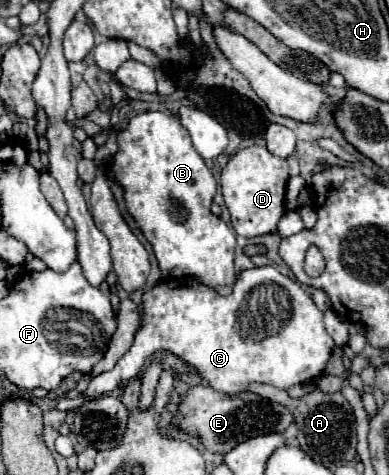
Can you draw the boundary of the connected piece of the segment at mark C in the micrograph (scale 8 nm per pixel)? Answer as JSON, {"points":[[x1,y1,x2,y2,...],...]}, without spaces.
{"points":[[262,266,262,268,252,268,244,270,230,296,220,296,212,288,204,284,194,284,194,286,180,286,170,290,170,282,160,282,152,290,144,294,144,320,140,330,136,332,132,348,124,354,124,358,108,372,98,374,90,380,88,388,76,396,76,398,62,398,56,404,56,410,62,412,76,412,80,406,86,402,100,398,118,386,126,384,128,380,136,378,144,362,154,356,158,350,168,350,180,358,184,358,190,366,196,368,196,372,216,390,224,394,238,394,248,388,252,382,264,382,272,384,276,388,290,388,296,384,302,384,306,380,312,380,322,374,332,350,334,350,334,340,324,328,324,314,318,310,314,304,312,296,292,278,280,274,274,266]]}

